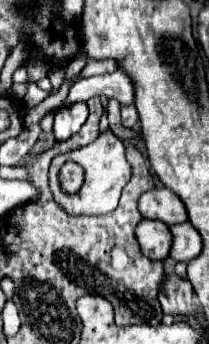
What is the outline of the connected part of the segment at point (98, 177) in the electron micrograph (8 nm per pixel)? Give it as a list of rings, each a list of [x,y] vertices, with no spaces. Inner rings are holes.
[[[107,128],[95,142],[79,148],[79,150],[73,150],[73,152],[67,152],[67,154],[59,154],[53,158],[51,162],[51,168],[49,168],[49,188],[51,188],[51,194],[55,198],[55,202],[71,216],[103,216],[103,214],[109,214],[111,210],[117,208],[119,204],[119,198],[121,198],[121,190],[125,188],[125,184],[129,182],[131,178],[131,166],[127,164],[125,160],[125,144],[111,132],[111,128]],[[65,162],[77,162],[83,170],[85,170],[85,182],[83,182],[83,188],[79,194],[73,194],[73,196],[67,196],[61,188],[59,188],[59,182],[57,182],[57,172],[59,168],[65,164]]]

